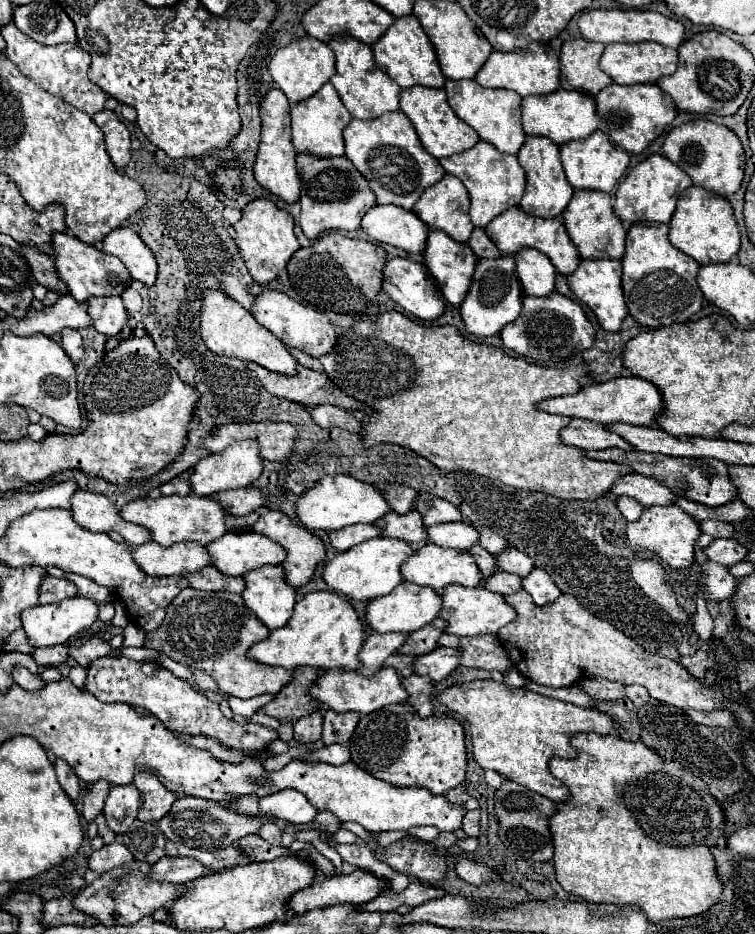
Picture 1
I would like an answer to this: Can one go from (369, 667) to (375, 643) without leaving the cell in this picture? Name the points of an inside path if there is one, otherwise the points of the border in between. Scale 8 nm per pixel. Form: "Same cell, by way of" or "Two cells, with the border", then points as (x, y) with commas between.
Same cell, by way of (366, 650)

